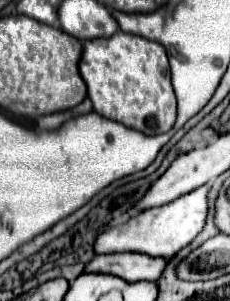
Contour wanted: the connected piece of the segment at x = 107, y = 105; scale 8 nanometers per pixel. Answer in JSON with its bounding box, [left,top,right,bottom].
[80,31,176,135]

